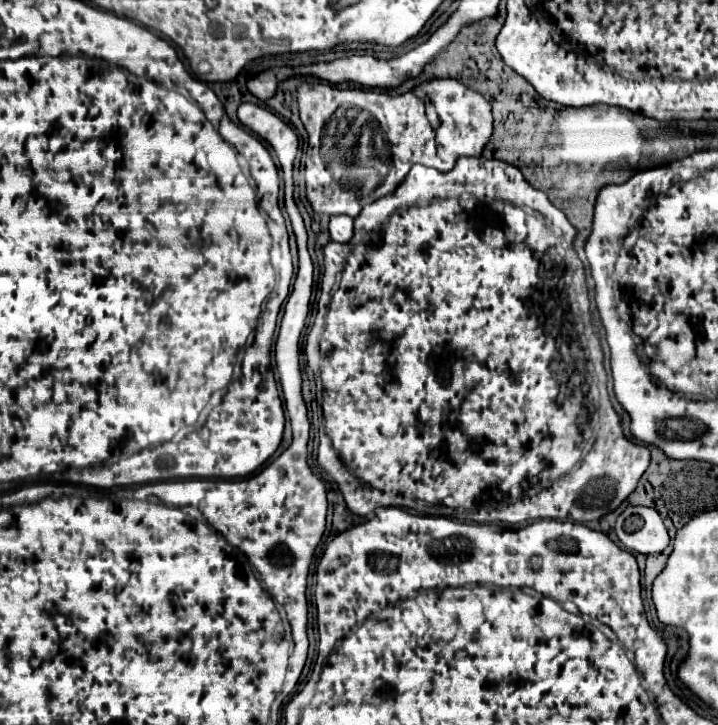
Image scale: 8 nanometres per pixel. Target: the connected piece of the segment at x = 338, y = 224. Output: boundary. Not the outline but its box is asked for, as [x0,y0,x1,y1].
[330,217,354,243]

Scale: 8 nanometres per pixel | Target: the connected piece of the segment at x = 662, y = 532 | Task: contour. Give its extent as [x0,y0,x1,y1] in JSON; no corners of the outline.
[616,505,668,553]

